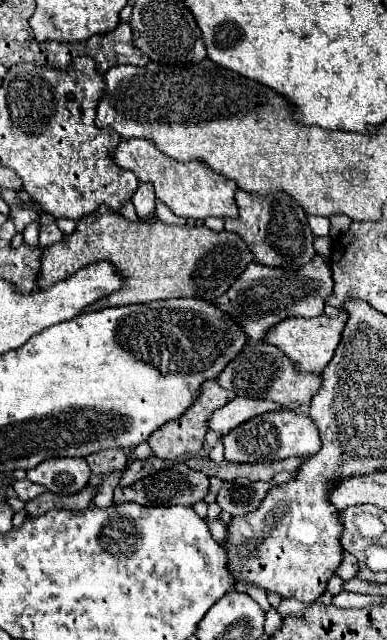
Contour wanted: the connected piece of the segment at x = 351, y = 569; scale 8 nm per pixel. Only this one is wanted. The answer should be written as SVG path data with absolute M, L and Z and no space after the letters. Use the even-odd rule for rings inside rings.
M343 552L343 558L341 558L341 564L339 564L339 568L335 570L335 576L339 576L339 578L343 578L343 580L351 580L351 578L355 578L357 576L357 558L353 556L353 554L349 554L349 552Z

